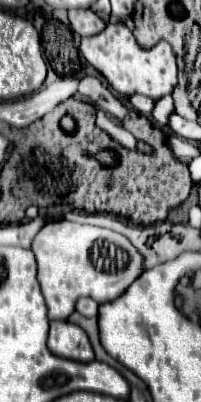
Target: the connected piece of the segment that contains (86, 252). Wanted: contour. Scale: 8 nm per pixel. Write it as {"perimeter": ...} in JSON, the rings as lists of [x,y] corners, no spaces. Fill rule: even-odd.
{"perimeter":[[[68,220],[46,224],[36,234],[32,242],[32,252],[38,262],[38,282],[42,286],[42,294],[48,306],[48,320],[68,320],[80,296],[88,296],[96,300],[98,304],[116,300],[144,272],[144,256],[124,234],[108,230],[108,228],[98,228],[98,226],[82,226],[82,224],[68,222]]]}

